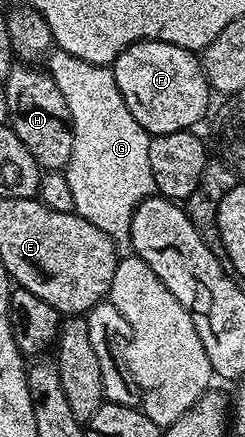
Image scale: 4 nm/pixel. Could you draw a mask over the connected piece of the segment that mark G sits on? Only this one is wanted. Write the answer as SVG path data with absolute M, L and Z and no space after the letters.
M52 49L45 62L52 80L65 96L65 103L71 113L72 154L65 167L69 180L69 189L73 192L74 212L89 223L105 232L123 252L131 250L131 217L146 198L156 193L153 180L153 168L149 168L149 144L152 135L147 133L137 120L133 120L133 112L125 108L125 100L117 88L114 69L107 66L96 66L73 56L67 50Z

